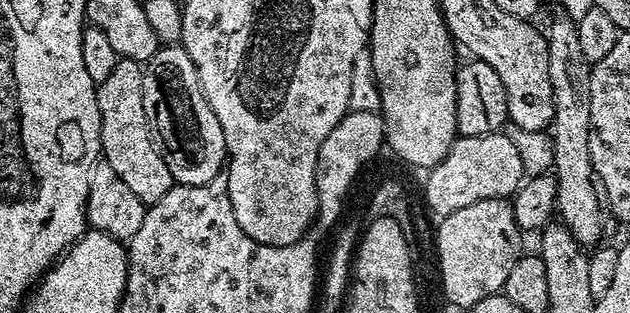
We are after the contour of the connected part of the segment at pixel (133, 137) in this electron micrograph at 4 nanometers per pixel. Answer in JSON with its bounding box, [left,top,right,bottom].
[97,58,175,206]

